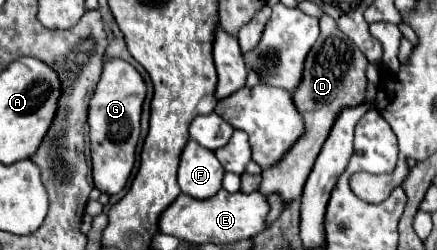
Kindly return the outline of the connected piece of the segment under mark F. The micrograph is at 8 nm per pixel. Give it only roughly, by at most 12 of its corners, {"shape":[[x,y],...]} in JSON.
{"shape":[[188,141],[178,169],[182,193],[208,199],[224,169],[214,151]]}

